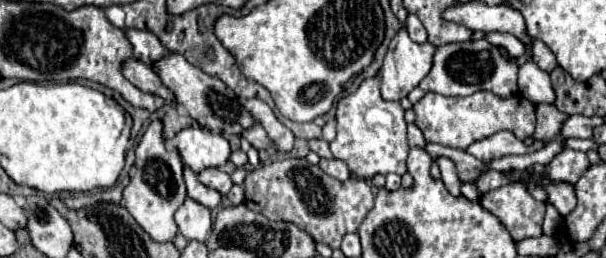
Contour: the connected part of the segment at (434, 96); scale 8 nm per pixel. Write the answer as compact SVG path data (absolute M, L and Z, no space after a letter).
M479 91L469 97L445 97L439 93L425 93L425 97L413 105L417 115L415 125L423 131L427 143L439 143L445 147L465 151L471 143L487 139L497 131L511 131L519 141L527 139L535 131L535 105L521 97L501 99L491 91Z

